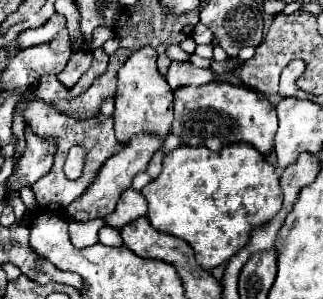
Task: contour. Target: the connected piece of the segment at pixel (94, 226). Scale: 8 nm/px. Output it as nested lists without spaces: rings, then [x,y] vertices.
[[[90,219],[88,223],[78,223],[78,221],[70,221],[70,241],[76,247],[88,247],[98,243],[98,231],[104,227],[104,219]]]

